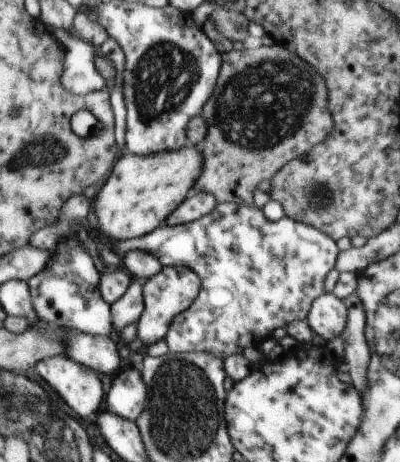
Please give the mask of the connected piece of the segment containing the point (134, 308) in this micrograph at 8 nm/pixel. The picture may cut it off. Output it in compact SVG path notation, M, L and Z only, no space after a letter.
M134 279L130 289L124 294L122 299L113 303L113 324L116 336L128 325L136 323L142 317L145 307L145 283L142 280Z

